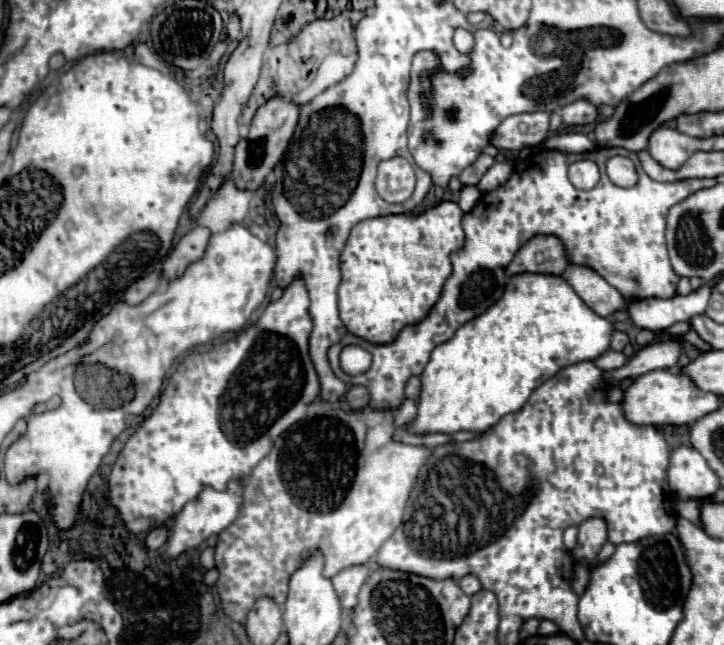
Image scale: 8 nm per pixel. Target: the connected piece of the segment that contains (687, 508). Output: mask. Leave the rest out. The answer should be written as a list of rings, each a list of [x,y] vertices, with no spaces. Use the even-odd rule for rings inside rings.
[[[678,500],[676,510],[682,518],[700,526],[700,500]]]

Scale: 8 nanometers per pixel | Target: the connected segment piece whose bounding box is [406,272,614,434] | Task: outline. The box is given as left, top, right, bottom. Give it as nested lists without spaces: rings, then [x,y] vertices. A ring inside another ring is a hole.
[[[532,272],[512,276],[502,298],[488,308],[488,312],[460,326],[452,340],[434,348],[426,370],[420,376],[422,394],[418,402],[418,416],[406,430],[412,434],[452,434],[460,430],[482,434],[502,416],[518,412],[534,388],[552,378],[560,368],[584,360],[596,360],[608,352],[612,330],[612,320],[598,316],[592,308],[588,308],[562,276],[532,276]]]

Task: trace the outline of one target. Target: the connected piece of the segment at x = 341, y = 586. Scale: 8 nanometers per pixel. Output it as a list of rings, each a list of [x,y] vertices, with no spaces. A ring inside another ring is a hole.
[[[360,564],[360,566],[344,568],[344,572],[338,572],[336,576],[332,576],[332,584],[338,592],[342,608],[354,608],[356,606],[358,592],[364,586],[364,582],[368,580],[368,574],[370,574],[368,564]]]

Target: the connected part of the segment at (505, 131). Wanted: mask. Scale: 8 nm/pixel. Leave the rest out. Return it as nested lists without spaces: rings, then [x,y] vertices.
[[[546,112],[508,116],[492,134],[492,146],[498,150],[522,150],[522,146],[538,146],[548,138]]]

